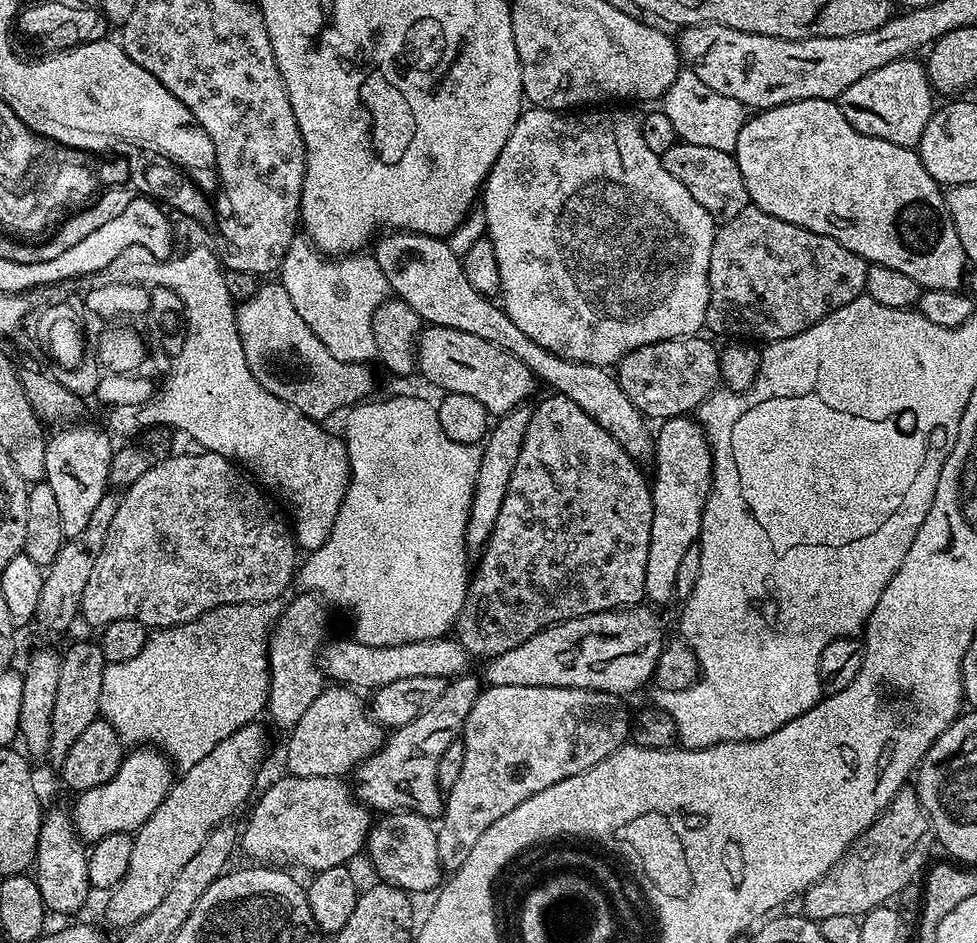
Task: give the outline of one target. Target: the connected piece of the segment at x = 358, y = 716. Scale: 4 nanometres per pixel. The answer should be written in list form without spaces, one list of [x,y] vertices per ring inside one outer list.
[[[328,686],[310,702],[306,714],[287,733],[288,768],[294,776],[347,777],[357,764],[370,759],[384,745],[386,732],[372,718],[369,705],[360,701],[361,693],[347,686]]]

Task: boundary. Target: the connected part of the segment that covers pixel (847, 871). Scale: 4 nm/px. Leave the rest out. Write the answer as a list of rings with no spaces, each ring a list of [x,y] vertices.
[[[915,787],[901,788],[879,818],[852,843],[848,853],[821,880],[814,882],[814,886],[804,891],[803,915],[817,922],[831,918],[834,914],[850,914],[860,918],[865,912],[887,905],[916,875],[919,877],[925,871],[929,863],[928,847],[933,847],[933,844],[932,825],[928,822],[928,815],[925,814],[923,806],[920,805],[920,799],[916,797]]]

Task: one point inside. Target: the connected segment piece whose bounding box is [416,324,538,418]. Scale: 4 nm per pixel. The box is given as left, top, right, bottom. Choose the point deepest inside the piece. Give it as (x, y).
(461, 363)

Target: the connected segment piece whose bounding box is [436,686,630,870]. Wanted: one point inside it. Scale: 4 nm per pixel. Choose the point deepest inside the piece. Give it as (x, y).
(517, 740)

